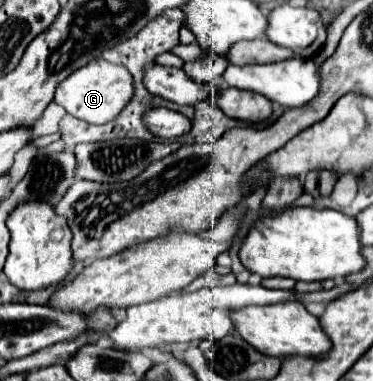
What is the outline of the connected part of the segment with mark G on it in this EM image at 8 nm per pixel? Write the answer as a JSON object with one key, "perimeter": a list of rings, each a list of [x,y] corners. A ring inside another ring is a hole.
{"perimeter":[[[95,59],[85,67],[77,69],[75,73],[71,73],[65,81],[61,81],[53,101],[65,107],[67,113],[87,123],[109,123],[127,107],[133,95],[135,95],[133,77],[123,65],[113,65],[105,59]]]}

